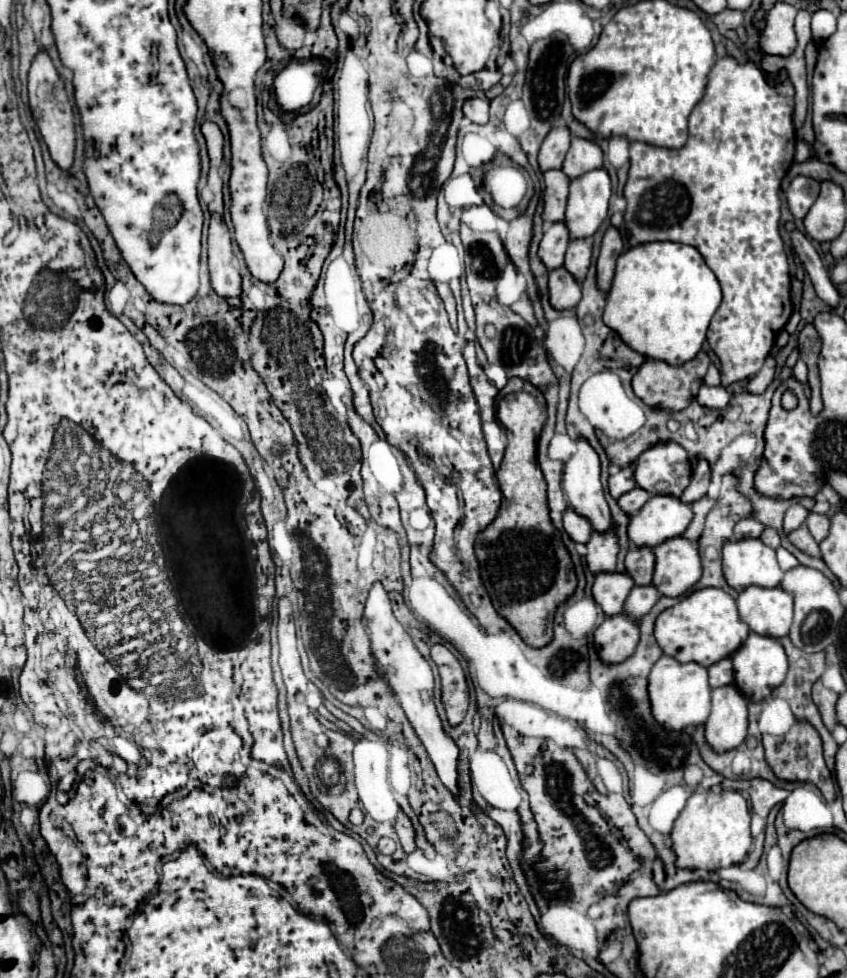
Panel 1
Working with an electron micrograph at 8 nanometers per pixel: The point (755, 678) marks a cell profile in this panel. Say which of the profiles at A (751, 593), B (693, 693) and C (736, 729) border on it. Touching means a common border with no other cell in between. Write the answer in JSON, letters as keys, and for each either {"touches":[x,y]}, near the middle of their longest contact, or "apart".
{"A":{"touches":[765,635]},"B":"apart","C":{"touches":[741,691]}}

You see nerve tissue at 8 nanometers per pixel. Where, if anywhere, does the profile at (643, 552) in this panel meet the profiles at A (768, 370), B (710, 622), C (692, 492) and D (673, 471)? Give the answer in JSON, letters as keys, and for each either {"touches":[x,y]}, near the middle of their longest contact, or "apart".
{"A":"apart","B":"apart","C":"apart","D":"apart"}

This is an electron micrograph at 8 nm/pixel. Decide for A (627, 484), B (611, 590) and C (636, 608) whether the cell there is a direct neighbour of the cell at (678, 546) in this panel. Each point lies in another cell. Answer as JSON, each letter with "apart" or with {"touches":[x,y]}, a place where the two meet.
{"A":"apart","B":"apart","C":{"touches":[656,588]}}

